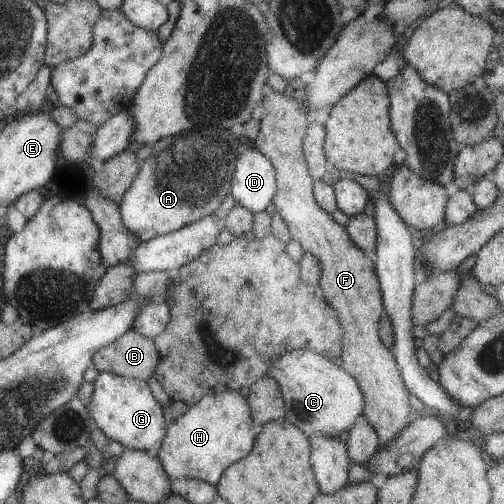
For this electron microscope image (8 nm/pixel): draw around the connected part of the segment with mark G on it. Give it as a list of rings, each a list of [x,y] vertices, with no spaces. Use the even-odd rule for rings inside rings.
[[[106,371],[99,372],[92,384],[94,388],[87,408],[91,412],[93,427],[100,428],[110,440],[120,442],[128,449],[144,452],[158,450],[166,428],[163,408],[150,390],[149,384],[145,380]]]

